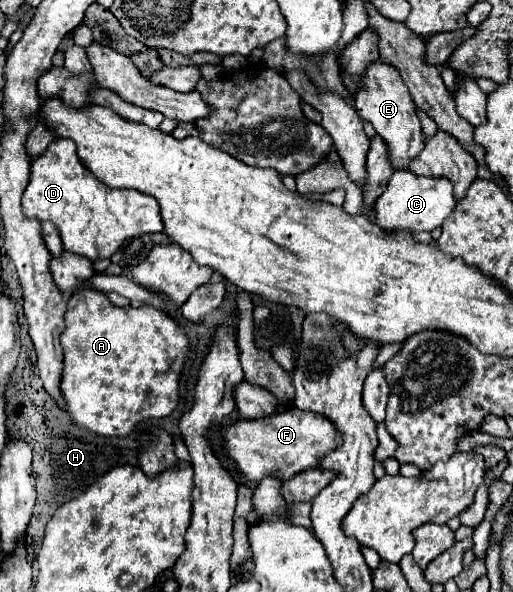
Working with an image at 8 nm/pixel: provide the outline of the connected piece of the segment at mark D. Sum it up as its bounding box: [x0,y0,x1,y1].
[23,138,163,260]

